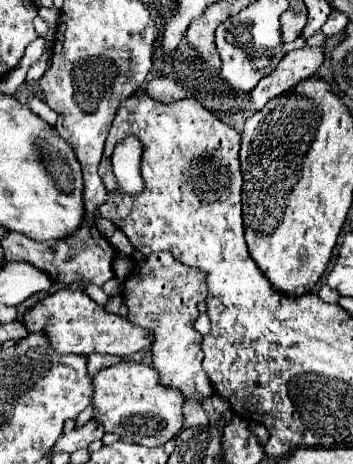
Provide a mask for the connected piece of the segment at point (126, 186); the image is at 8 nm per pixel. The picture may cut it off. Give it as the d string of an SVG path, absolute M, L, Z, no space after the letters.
M127 138L117 144L111 157L114 175L125 194L139 194L143 190L143 176L139 168L141 150L139 140Z

